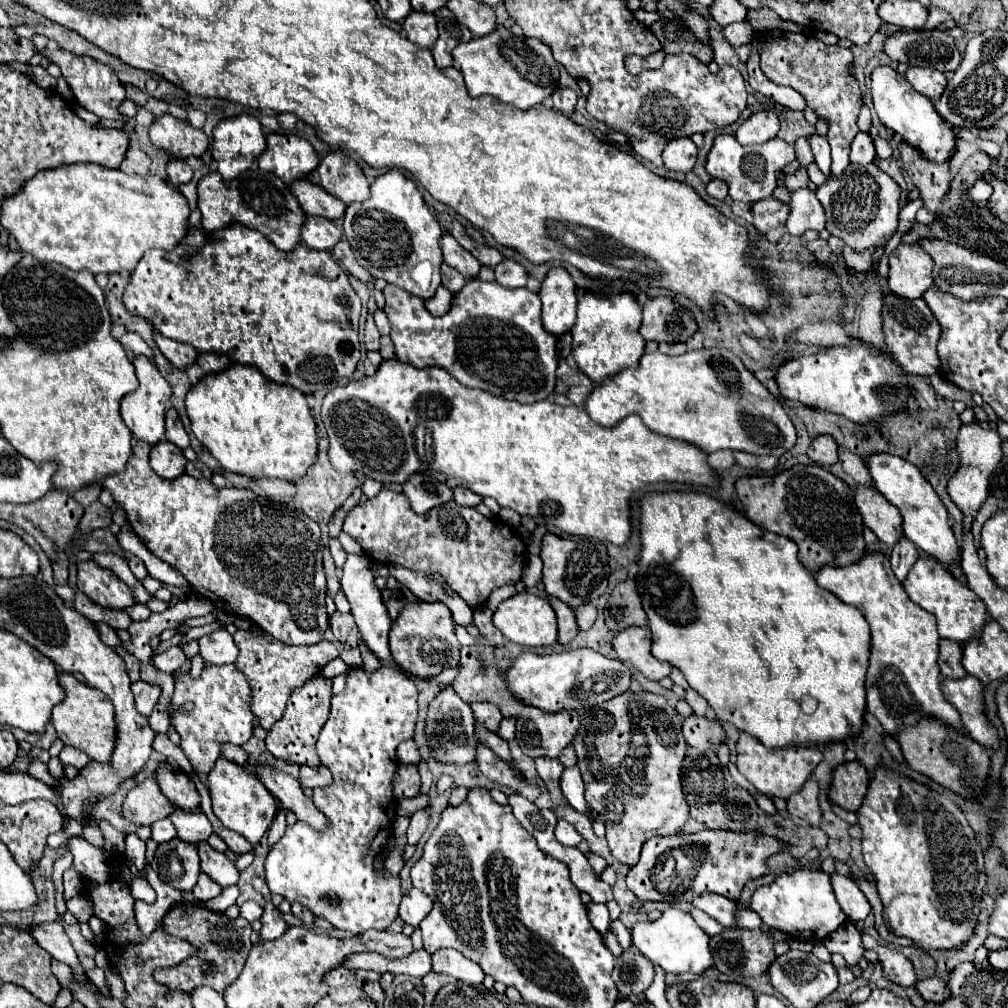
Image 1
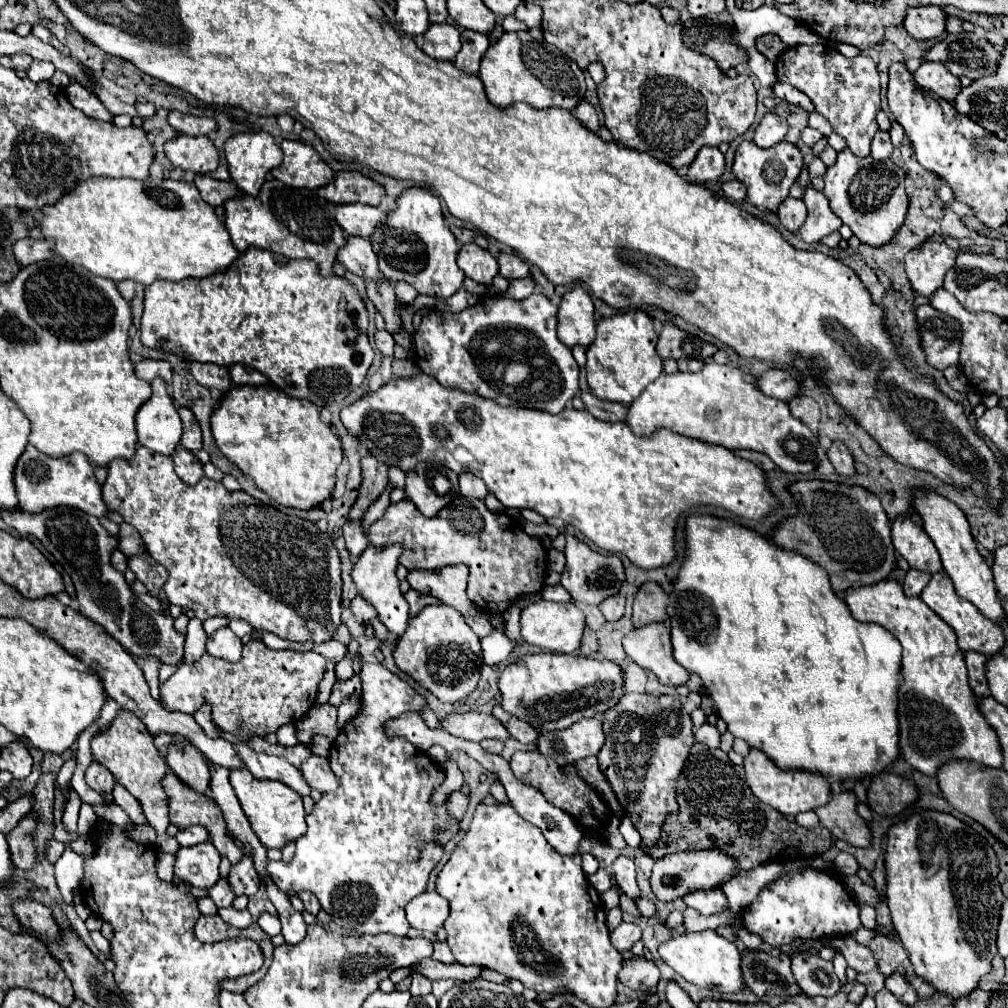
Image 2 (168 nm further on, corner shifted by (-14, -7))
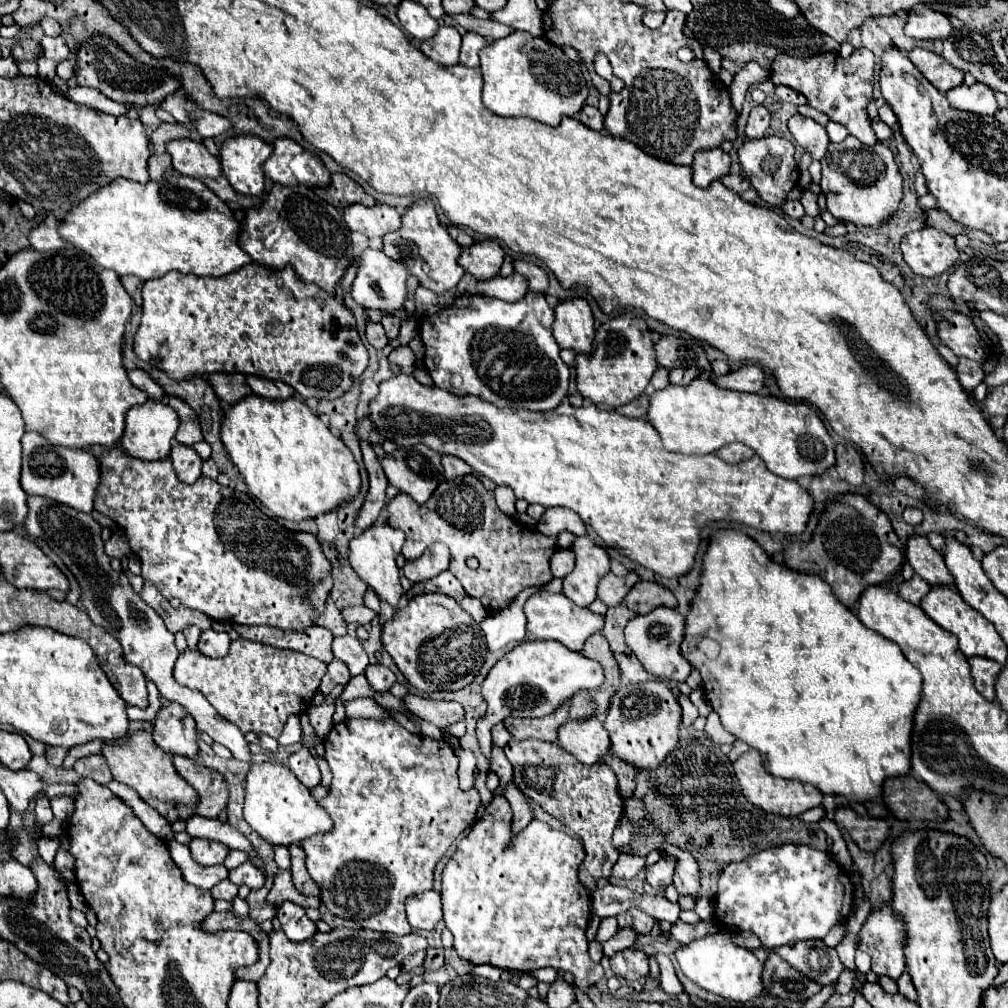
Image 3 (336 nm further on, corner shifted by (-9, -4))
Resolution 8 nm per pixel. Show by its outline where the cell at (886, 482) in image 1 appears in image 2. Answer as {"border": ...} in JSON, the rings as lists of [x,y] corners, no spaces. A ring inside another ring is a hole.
{"border":[[[915,491],[915,509],[923,519],[923,529],[927,531],[927,535],[931,537],[931,541],[935,543],[935,547],[941,555],[943,569],[951,577],[957,595],[967,599],[969,603],[973,603],[993,623],[1005,625],[1007,615],[1005,615],[1005,609],[1001,605],[1001,599],[997,597],[993,577],[991,577],[991,569],[975,547],[975,541],[969,533],[969,523],[967,523],[965,513],[953,501],[941,497],[935,491],[921,491],[921,493],[923,495],[917,497],[917,491]]]}

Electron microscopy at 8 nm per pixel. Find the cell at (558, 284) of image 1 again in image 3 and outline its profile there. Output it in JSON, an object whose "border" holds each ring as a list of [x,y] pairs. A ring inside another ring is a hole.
{"border":[[[584,298],[562,300],[556,306],[556,320],[552,326],[554,338],[560,348],[586,352],[594,340],[594,316]]]}

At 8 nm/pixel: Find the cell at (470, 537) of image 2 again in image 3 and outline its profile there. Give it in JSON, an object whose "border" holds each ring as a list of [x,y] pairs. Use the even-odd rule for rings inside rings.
{"border":[[[474,476],[442,482],[426,506],[414,504],[408,494],[398,494],[388,502],[388,524],[406,534],[402,548],[406,560],[422,556],[430,544],[446,544],[452,554],[452,574],[462,582],[468,596],[482,600],[484,608],[490,608],[488,612],[508,606],[522,588],[542,586],[552,580],[548,560],[556,550],[556,538],[546,538],[524,524],[520,528],[514,518],[500,512],[494,494],[484,490],[482,482]],[[470,556],[480,564],[476,570],[466,566]]]}

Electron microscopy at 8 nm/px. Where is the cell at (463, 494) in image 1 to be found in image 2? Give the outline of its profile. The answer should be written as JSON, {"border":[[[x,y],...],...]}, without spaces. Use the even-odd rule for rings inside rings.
{"border":[[[459,473],[459,491],[463,497],[485,499],[485,495],[487,495],[483,481],[479,481],[479,477],[475,477],[473,473]]]}

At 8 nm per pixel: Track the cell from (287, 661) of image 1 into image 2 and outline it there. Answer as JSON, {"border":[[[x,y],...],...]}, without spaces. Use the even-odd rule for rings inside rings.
{"border":[[[249,641],[243,647],[243,657],[237,663],[229,663],[225,659],[217,659],[211,655],[203,655],[195,663],[183,663],[179,669],[159,685],[161,689],[161,705],[171,711],[181,711],[181,713],[195,713],[203,703],[211,705],[213,717],[217,719],[217,725],[235,735],[237,739],[247,739],[247,737],[265,737],[269,733],[275,733],[281,725],[295,723],[305,713],[313,707],[315,697],[317,697],[317,685],[323,679],[325,671],[325,659],[319,653],[307,651],[307,653],[297,653],[297,651],[273,651],[261,641]]]}

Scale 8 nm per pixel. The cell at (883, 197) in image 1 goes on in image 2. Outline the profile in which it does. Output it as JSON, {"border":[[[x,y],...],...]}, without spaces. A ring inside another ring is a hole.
{"border":[[[843,149],[839,151],[837,161],[827,167],[823,179],[823,193],[829,199],[833,213],[851,227],[853,235],[873,247],[881,247],[895,237],[909,207],[909,197],[905,193],[905,171],[897,163],[891,159],[875,161],[873,157],[859,159],[849,149]]]}

